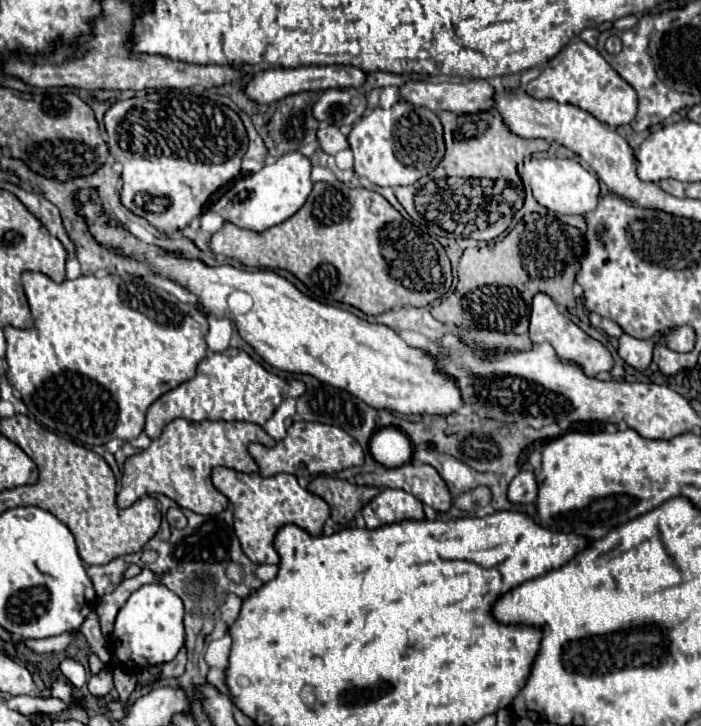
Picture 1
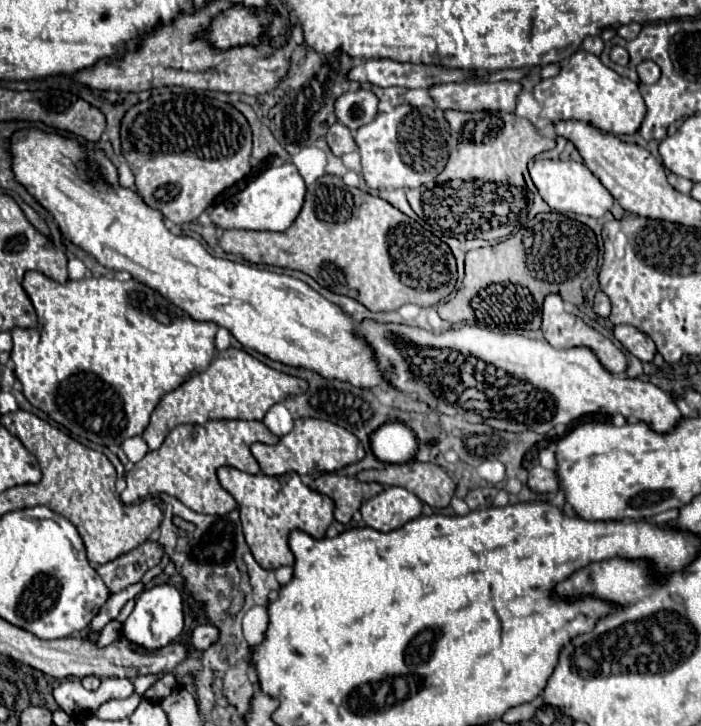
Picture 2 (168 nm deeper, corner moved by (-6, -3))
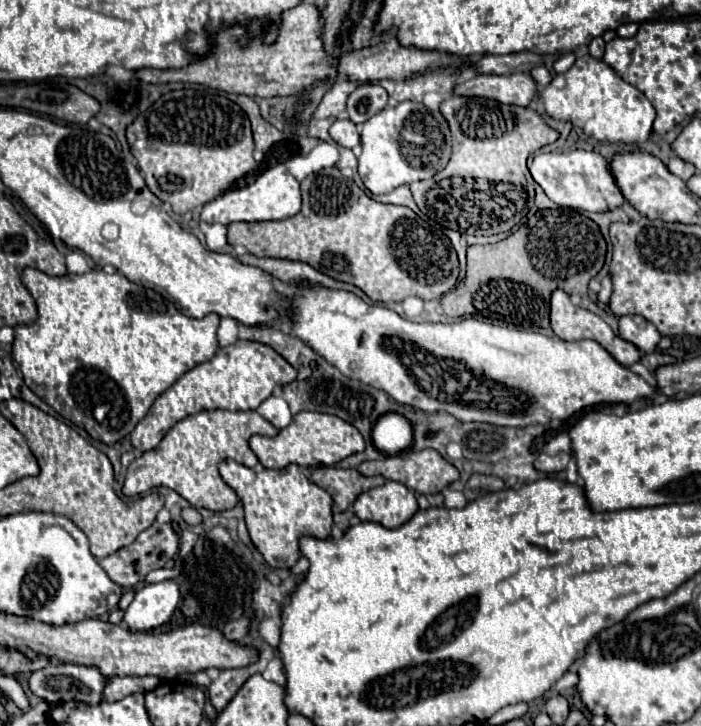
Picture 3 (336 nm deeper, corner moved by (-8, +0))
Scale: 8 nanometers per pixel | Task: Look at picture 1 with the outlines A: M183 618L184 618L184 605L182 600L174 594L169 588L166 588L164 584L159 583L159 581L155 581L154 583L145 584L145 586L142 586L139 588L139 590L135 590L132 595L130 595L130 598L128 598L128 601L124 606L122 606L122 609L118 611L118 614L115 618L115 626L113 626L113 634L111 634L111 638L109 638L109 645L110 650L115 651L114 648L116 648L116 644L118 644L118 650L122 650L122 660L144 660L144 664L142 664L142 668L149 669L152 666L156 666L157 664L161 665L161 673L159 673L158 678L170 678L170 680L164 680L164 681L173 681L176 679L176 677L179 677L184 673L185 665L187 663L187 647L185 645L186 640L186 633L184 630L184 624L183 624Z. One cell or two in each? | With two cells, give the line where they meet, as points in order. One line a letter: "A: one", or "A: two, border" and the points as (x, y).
A: two, border (184, 645), (170, 661), (160, 664)

